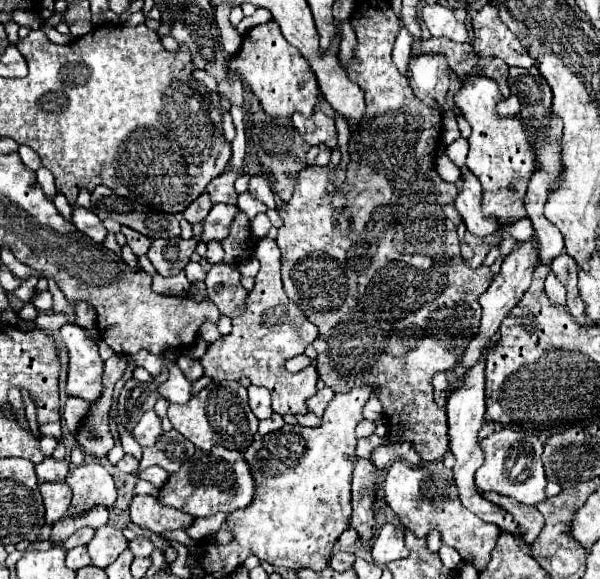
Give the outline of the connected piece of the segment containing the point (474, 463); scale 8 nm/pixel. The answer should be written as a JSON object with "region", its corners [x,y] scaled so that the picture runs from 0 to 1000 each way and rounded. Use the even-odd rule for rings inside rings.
{"region":[[[802,620],[792,634],[785,634],[765,658],[762,665],[755,668],[755,675],[748,679],[745,686],[745,724],[748,724],[748,772],[752,772],[752,782],[758,789],[758,807],[755,807],[755,817],[758,817],[758,834],[762,834],[762,845],[765,845],[765,858],[768,858],[768,869],[788,883],[798,896],[812,900],[812,903],[825,903],[828,910],[835,910],[838,917],[845,921],[858,921],[862,914],[862,903],[855,900],[855,893],[838,883],[835,876],[828,876],[825,869],[815,869],[812,862],[805,862],[798,855],[798,848],[792,845],[792,831],[788,831],[788,820],[792,813],[805,803],[805,779],[798,775],[798,758],[795,758],[795,744],[805,737],[805,720],[808,717],[808,620]]]}

